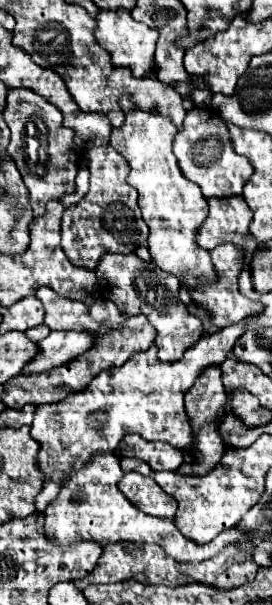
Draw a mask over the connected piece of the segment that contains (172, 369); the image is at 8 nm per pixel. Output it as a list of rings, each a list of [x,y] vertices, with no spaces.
[[[243,321],[201,337],[187,349],[183,359],[167,363],[157,357],[157,347],[137,353],[119,369],[107,369],[93,377],[93,381],[77,393],[71,393],[59,403],[39,405],[31,423],[31,437],[41,443],[39,467],[45,473],[45,485],[35,499],[37,511],[43,513],[47,505],[59,495],[69,477],[87,465],[93,455],[113,453],[121,439],[137,433],[147,441],[165,441],[177,449],[193,445],[195,433],[185,411],[185,393],[197,377],[211,365],[221,365],[233,351],[237,339],[243,335]]]

